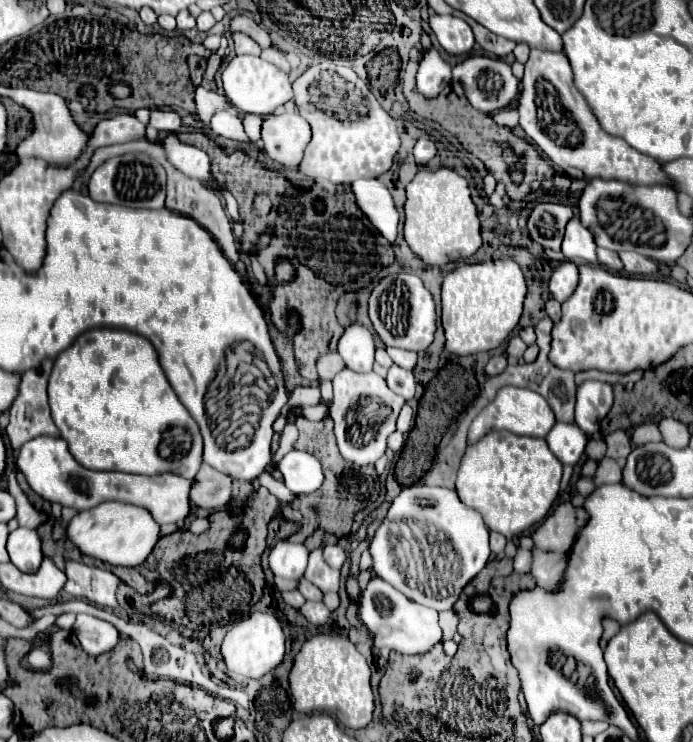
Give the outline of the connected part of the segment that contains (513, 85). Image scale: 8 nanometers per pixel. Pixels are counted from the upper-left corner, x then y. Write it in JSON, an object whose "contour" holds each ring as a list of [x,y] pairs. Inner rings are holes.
{"contour":[[[468,56],[466,60],[462,60],[460,64],[454,66],[452,76],[454,76],[454,80],[458,80],[462,84],[470,104],[476,110],[482,110],[486,114],[492,114],[492,112],[508,106],[518,94],[518,80],[512,76],[510,66],[506,62],[502,62],[502,60],[496,60],[496,58]],[[484,84],[488,84],[488,86],[484,88]]]}

